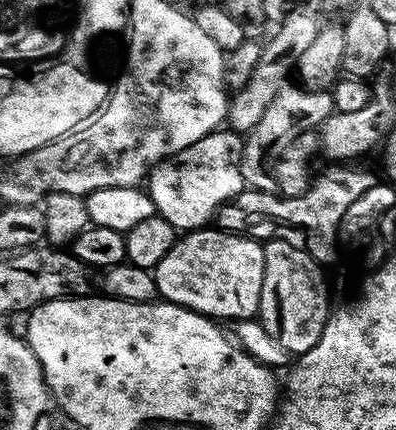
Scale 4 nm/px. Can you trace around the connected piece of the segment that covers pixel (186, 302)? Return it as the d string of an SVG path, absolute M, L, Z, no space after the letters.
M202 229L182 234L167 253L167 257L163 257L163 261L159 261L155 269L158 296L164 302L197 311L214 321L222 321L221 319L244 321L254 318L259 309L259 297L263 289L264 256L264 246L260 242L257 244L255 240L248 239L245 233Z

